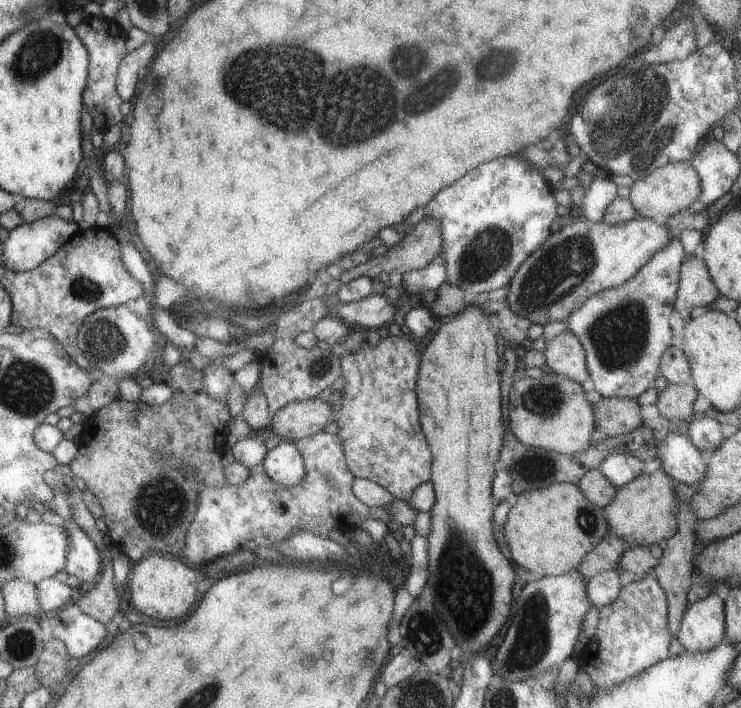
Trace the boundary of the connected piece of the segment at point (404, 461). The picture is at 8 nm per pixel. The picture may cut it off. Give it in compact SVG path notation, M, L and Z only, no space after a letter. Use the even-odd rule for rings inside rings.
M368 335L356 340L352 353L341 359L345 384L335 418L345 462L352 474L380 485L394 498L410 504L415 488L431 480L432 453L418 428L415 384L420 361L416 345L405 335L390 335L386 339Z

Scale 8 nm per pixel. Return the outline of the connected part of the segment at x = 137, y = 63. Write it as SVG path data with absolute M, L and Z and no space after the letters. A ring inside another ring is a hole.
M152 40L129 52L119 64L117 70L116 88L120 98L126 102L136 94L138 80L142 72L150 66L150 62L156 56L156 46Z

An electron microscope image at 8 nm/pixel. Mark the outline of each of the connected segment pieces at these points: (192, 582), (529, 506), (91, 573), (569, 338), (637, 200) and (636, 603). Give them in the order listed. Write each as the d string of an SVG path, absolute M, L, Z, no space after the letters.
M149 553L135 563L130 571L126 586L130 589L131 604L142 618L176 620L186 616L196 602L196 588L202 577L196 568L182 563L177 557L162 553Z
M590 469L577 484L572 483L550 483L547 487L532 489L521 492L514 498L518 502L507 514L505 520L504 534L511 556L522 568L537 572L542 576L563 575L577 568L582 559L593 549L609 531L603 508L612 502L616 496L618 487L600 472Z
M73 520L66 521L67 553L64 570L80 582L96 582L101 572L101 554L86 532Z
M566 330L547 340L543 353L550 372L568 377L580 384L589 379L586 351L572 331Z
M690 161L665 164L644 178L636 179L630 188L630 202L636 217L665 221L674 214L684 212L700 196L701 180Z
M654 574L623 586L614 602L599 608L599 611L597 628L578 660L579 669L590 676L597 689L623 683L670 657L673 634L667 623L669 606L666 593Z

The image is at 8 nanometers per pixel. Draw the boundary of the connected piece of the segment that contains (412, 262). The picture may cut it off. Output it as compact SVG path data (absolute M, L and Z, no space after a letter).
M431 217L423 218L418 224L412 226L410 232L397 245L387 248L386 252L382 255L377 257L372 256L370 260L354 267L352 270L344 271L340 280L344 284L356 277L367 276L373 278L381 272L390 273L392 270L396 270L396 272L400 272L403 275L408 271L424 268L428 266L429 262L432 262L436 255L440 254L440 240L441 231L439 223Z

